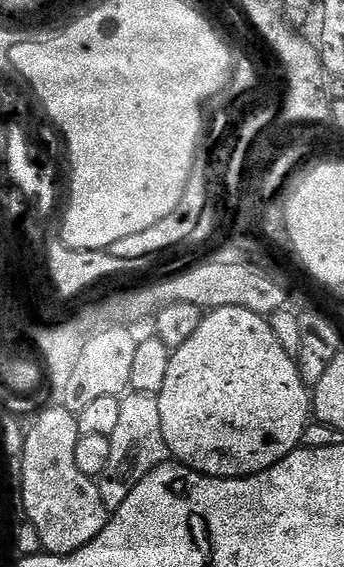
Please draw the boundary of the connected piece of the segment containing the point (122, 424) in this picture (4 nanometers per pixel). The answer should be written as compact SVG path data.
M129 393L124 396L123 402L125 402L125 404L122 405L121 411L118 410L116 412L117 424L115 425L115 429L113 430L112 435L109 436L109 444L111 445L111 457L109 458L109 468L105 470L103 482L100 484L99 487L99 490L101 492L101 502L104 503L106 508L109 509L116 509L120 507L122 501L129 498L129 494L133 492L134 487L136 487L137 484L140 483L141 480L144 479L145 476L148 475L154 467L160 467L163 463L163 459L161 459L161 451L163 455L163 448L165 447L165 438L163 437L163 429L161 428L161 422L159 421L159 405L157 404L156 398L150 397L148 394Z

